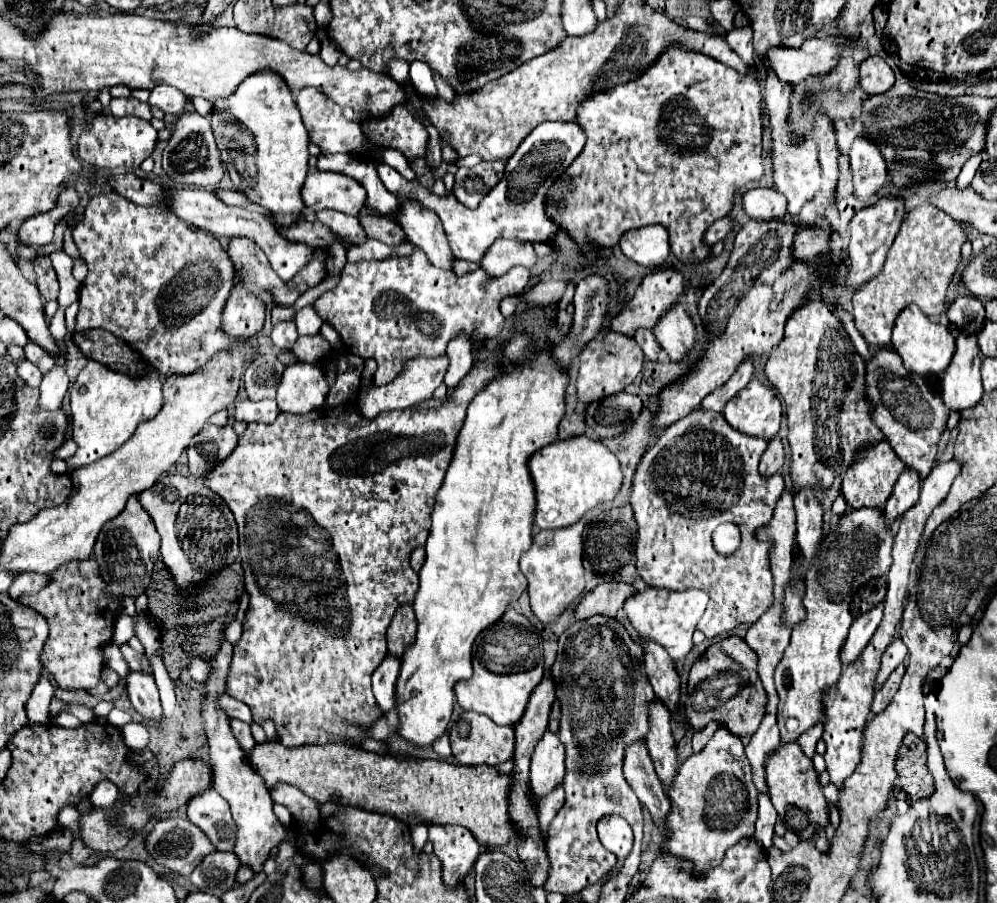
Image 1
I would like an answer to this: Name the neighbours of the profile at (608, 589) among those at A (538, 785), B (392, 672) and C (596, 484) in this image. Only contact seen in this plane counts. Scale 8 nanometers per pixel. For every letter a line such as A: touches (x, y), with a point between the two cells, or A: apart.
A: apart
B: apart
C: apart

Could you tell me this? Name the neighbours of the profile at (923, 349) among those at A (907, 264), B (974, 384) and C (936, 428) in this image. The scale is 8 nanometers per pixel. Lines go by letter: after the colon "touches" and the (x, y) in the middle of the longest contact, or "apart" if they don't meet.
A: touches (900, 312)
B: touches (952, 357)
C: touches (904, 365)

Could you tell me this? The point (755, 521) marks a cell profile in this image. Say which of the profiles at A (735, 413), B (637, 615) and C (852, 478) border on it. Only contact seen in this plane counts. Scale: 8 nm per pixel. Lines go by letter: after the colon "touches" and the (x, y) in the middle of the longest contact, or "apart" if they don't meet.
A: touches (741, 432)
B: touches (685, 590)
C: apart

